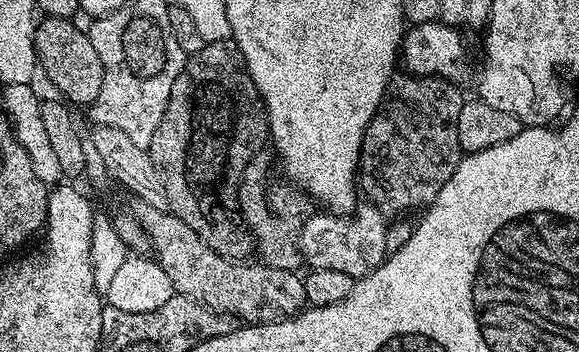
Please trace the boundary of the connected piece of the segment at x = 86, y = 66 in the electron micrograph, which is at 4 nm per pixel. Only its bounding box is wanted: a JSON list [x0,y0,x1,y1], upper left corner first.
[35,17,103,104]

